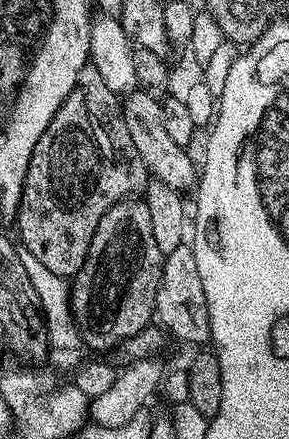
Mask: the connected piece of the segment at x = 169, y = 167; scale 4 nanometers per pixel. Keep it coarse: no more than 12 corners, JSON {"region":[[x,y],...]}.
{"region":[[135,90],[121,101],[136,154],[153,179],[185,193],[200,175],[164,131],[162,100]]}

